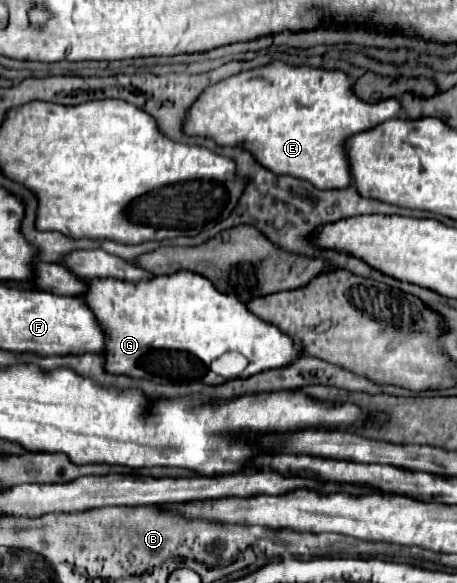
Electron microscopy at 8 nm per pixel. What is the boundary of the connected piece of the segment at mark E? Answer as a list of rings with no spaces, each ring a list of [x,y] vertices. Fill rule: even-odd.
[[[284,62],[260,66],[250,72],[230,76],[216,86],[208,86],[204,94],[192,104],[188,122],[184,122],[184,134],[212,138],[218,146],[240,146],[254,154],[260,166],[270,168],[274,174],[288,174],[312,182],[320,190],[346,188],[350,184],[350,168],[344,154],[344,140],[376,124],[396,118],[400,114],[398,100],[386,100],[366,104],[352,92],[352,80],[342,72],[330,72],[322,68],[294,68]]]

